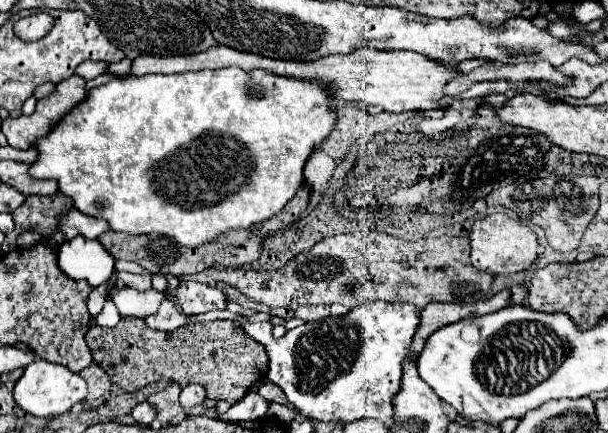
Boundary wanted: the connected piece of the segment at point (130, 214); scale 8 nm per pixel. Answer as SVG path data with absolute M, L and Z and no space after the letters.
M238 67L228 69L202 69L202 71L188 71L188 73L152 73L142 77L126 77L126 79L112 79L104 87L96 87L88 93L84 101L80 101L46 137L36 139L36 147L40 151L38 159L30 165L30 175L40 179L56 179L60 191L74 199L74 207L84 215L106 219L112 231L122 231L130 235L144 235L144 233L160 233L174 237L180 245L186 247L200 247L208 239L230 231L232 227L252 227L254 223L262 223L270 219L276 211L280 211L298 191L300 183L304 181L302 169L306 159L320 145L326 135L336 125L336 113L332 107L332 99L324 95L324 87L316 87L316 83L300 83L298 79L280 79L278 75L268 75L266 71L240 71Z

